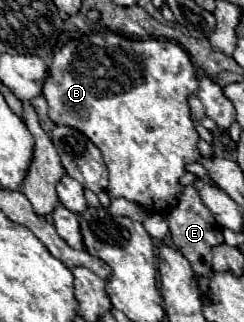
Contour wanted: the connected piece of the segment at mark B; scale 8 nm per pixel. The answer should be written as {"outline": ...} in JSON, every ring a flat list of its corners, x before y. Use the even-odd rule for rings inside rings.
{"outline":[[98,32,98,34,90,34,90,36,82,36,80,40,72,40,68,44,64,44,54,56,52,62,48,64,48,76,42,84,42,96,48,102,48,116,54,124,64,124,64,126,72,126,80,132,84,132,102,152,102,158,108,166,108,174,110,174,110,184,106,188,106,192,110,194,110,198,128,198,140,206,146,206,152,212,164,212,170,206,176,206,180,192,184,190,178,184,178,178,184,174,184,164,196,162,198,158,198,132,194,130,194,124,190,120,190,108,188,108,188,96,198,92,198,80,196,80,196,70,194,64,190,62,190,56,184,48,180,48,176,42,166,40,166,38,148,38,148,40,138,40,138,38,124,38,118,36,114,32]]}

